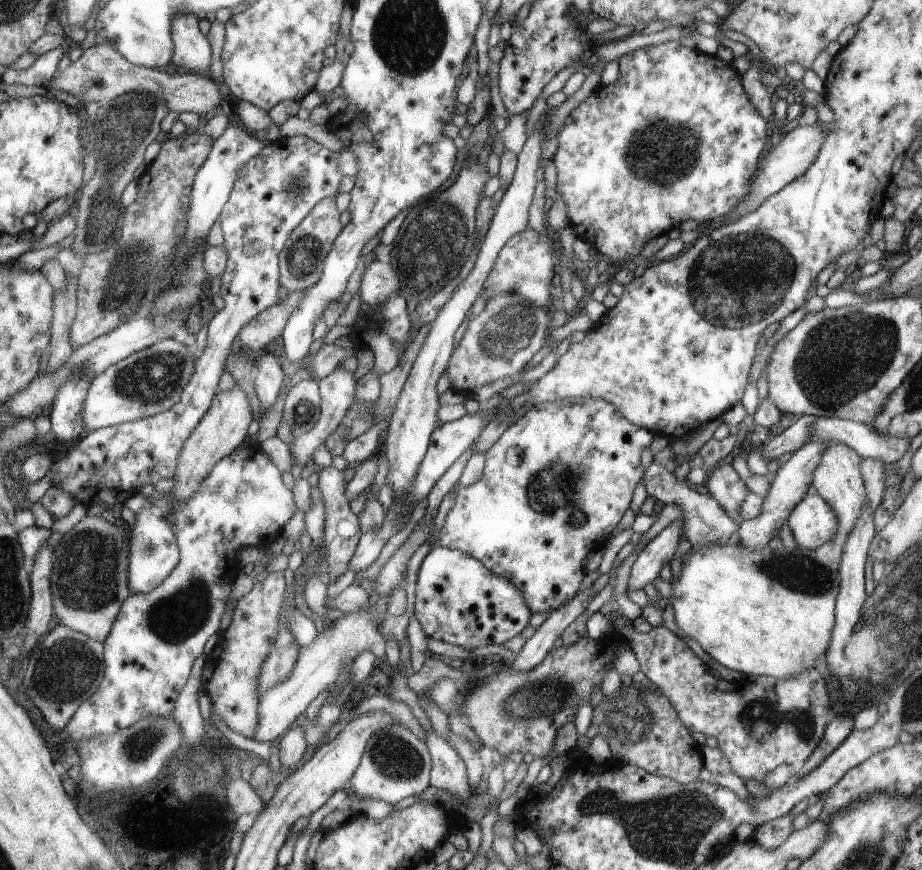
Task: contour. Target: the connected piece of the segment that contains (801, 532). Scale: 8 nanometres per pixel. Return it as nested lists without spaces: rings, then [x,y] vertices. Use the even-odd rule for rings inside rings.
[[[817,493],[805,496],[786,518],[797,547],[809,550],[826,543],[836,533],[835,511]]]

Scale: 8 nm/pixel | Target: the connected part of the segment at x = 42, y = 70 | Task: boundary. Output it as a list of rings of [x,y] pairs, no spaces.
[[[57,47],[48,53],[41,55],[39,60],[26,71],[16,71],[14,68],[6,68],[1,76],[1,82],[4,85],[25,84],[31,87],[39,86],[46,80],[52,80],[59,70],[59,64],[68,52],[68,48]]]

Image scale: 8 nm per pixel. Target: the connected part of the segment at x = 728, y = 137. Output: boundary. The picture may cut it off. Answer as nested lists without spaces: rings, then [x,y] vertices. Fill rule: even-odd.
[[[669,39],[660,43],[642,46],[622,54],[618,59],[619,74],[615,82],[604,85],[599,83],[588,96],[579,102],[565,117],[561,130],[556,134],[557,147],[551,159],[556,168],[556,192],[566,207],[566,216],[576,238],[584,240],[603,257],[614,262],[631,263],[639,261],[639,251],[651,238],[666,234],[680,222],[692,218],[699,226],[712,224],[738,206],[750,192],[752,179],[757,170],[757,160],[765,146],[767,126],[757,110],[751,106],[747,94],[739,84],[739,74],[715,55],[708,55],[698,49],[682,46],[678,40]]]

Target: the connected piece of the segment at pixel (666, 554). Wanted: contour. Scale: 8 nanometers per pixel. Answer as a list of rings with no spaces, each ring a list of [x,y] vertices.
[[[673,519],[654,538],[643,547],[629,572],[627,589],[637,590],[658,576],[661,567],[669,563],[677,542],[681,540],[683,521]]]

